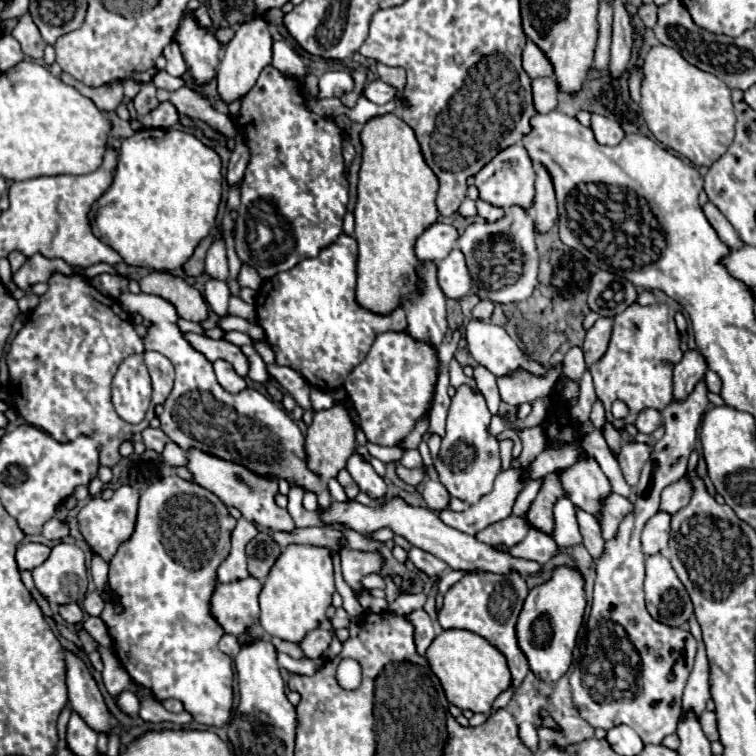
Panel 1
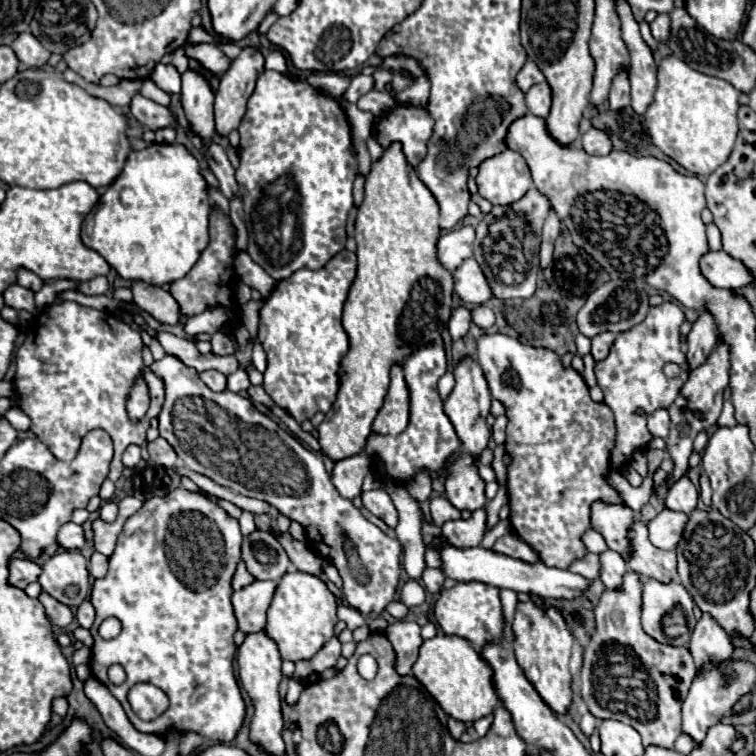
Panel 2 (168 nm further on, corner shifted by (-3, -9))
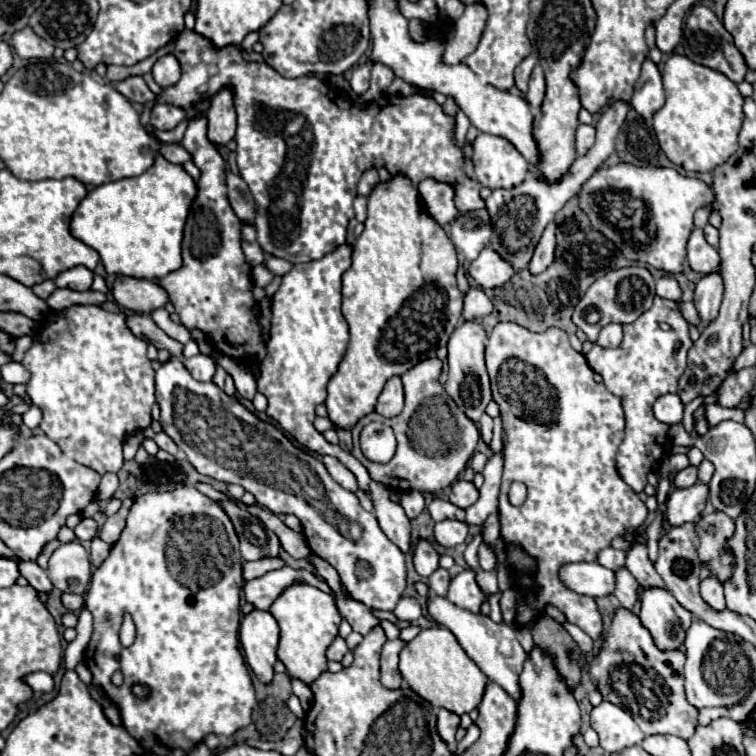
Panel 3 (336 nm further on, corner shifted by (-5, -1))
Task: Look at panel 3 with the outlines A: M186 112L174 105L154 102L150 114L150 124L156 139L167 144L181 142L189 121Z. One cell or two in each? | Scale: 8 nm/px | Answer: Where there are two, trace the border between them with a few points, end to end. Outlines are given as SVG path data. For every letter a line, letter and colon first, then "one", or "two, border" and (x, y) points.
A: two, border (186, 118), (168, 130), (154, 128)

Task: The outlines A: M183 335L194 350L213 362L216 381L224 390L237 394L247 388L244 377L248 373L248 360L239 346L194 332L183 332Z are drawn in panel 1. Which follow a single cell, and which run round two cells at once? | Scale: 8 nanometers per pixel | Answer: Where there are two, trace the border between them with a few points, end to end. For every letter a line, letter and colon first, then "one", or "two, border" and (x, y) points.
A: two, border (213, 363), (217, 359), (224, 359), (243, 377)

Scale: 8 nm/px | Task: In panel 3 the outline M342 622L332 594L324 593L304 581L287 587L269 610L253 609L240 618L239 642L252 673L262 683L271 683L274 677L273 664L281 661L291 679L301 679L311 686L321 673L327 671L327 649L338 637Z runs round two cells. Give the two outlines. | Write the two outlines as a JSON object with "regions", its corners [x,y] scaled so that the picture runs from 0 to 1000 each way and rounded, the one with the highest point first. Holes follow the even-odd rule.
{"regions":[[[[402,769],[380,776],[366,794],[358,799],[356,810],[370,829],[366,856],[368,873],[377,880],[378,892],[385,898],[398,898],[411,907],[425,890],[433,888],[433,858],[447,843],[448,825],[452,823],[439,786],[429,784]]],[[[337,804],[319,815],[315,839],[328,884],[347,903],[358,903],[370,844],[370,829],[364,816],[356,807]]]]}

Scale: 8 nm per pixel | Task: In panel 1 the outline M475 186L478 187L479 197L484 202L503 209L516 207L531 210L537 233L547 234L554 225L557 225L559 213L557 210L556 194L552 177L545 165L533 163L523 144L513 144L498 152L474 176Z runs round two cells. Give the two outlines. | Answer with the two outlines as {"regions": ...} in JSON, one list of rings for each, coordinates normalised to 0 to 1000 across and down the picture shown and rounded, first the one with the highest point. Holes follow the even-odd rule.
{"regions":[[[[689,189],[679,190],[668,198],[663,198],[627,233],[634,261],[640,267],[647,267],[647,270],[665,276],[683,274],[704,278],[705,266],[708,266],[708,238],[710,235],[705,218],[706,216],[698,206],[698,200]]],[[[708,216],[705,222],[710,235],[708,238],[708,266],[705,266],[702,283],[709,307],[724,310],[733,298],[737,298],[737,291],[739,291],[735,257],[733,255],[730,234],[721,218]]]]}

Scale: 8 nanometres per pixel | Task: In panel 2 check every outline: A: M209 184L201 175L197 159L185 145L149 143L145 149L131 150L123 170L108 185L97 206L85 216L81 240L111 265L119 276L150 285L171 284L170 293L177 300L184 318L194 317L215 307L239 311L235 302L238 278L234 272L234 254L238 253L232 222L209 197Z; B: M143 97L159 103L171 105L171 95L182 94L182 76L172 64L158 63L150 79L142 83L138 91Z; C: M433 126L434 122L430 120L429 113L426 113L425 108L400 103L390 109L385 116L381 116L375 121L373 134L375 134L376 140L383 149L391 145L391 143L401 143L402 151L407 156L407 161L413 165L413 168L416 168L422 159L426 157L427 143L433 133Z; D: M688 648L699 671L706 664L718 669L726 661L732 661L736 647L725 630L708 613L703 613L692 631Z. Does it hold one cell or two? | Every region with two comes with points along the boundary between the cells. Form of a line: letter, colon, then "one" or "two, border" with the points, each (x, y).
A: two, border (214, 205), (209, 215), (208, 242), (189, 270), (171, 283)
B: two, border (150, 78), (160, 87), (170, 95)
C: one
D: one

